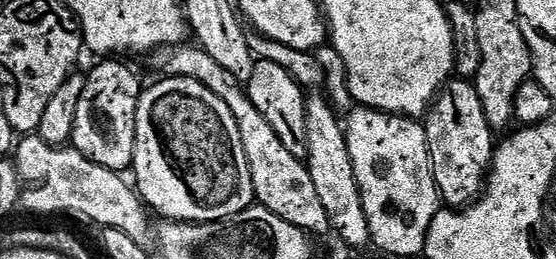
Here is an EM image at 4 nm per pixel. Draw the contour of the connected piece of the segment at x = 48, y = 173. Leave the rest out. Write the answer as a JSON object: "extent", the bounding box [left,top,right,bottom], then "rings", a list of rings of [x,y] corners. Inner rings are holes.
{"extent":[16,136,148,243],"rings":[[[26,136],[17,143],[16,165],[21,185],[24,187],[24,202],[30,205],[34,214],[75,214],[78,218],[87,218],[95,222],[98,228],[109,228],[124,232],[131,240],[145,243],[146,214],[148,207],[142,201],[137,189],[129,181],[125,182],[123,175],[117,170],[109,170],[100,164],[84,157],[79,150],[66,146],[53,146],[37,136]]]}

